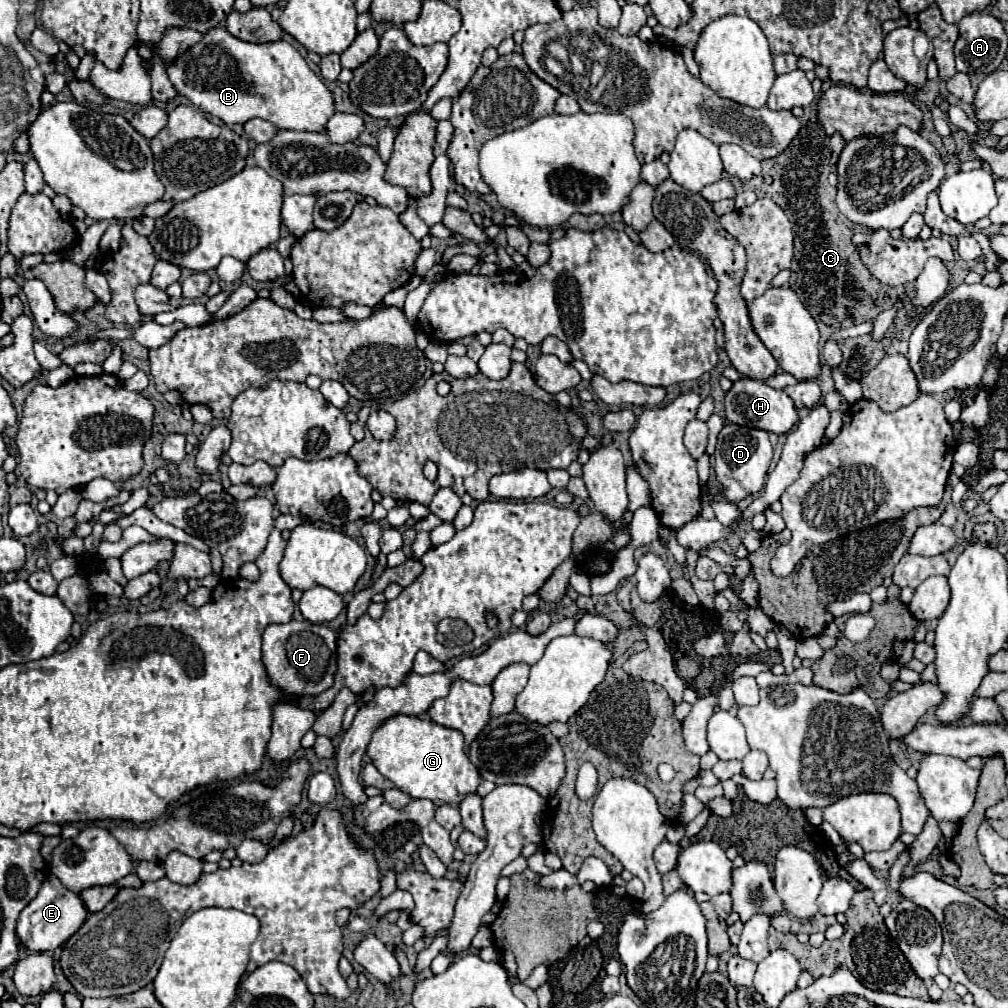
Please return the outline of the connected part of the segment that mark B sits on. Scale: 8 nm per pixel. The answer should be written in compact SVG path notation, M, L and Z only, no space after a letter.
M214 28L166 70L178 94L228 126L262 118L282 130L324 132L326 120L334 114L332 92L286 40L254 44L238 40L226 28Z

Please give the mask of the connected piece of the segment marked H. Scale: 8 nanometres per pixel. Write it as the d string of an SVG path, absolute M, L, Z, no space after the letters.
M740 378L726 394L726 418L728 422L738 426L758 428L774 434L788 434L798 424L798 412L794 408L794 402L790 402L784 390L776 390L764 382L750 378Z

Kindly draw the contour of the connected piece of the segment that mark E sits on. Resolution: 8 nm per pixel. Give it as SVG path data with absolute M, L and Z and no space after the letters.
M50 874L42 882L36 898L20 912L20 918L18 918L18 924L16 924L16 934L28 950L48 952L48 950L62 946L72 934L76 934L86 918L88 918L88 910L82 902L80 894L64 888L62 882L56 876Z

